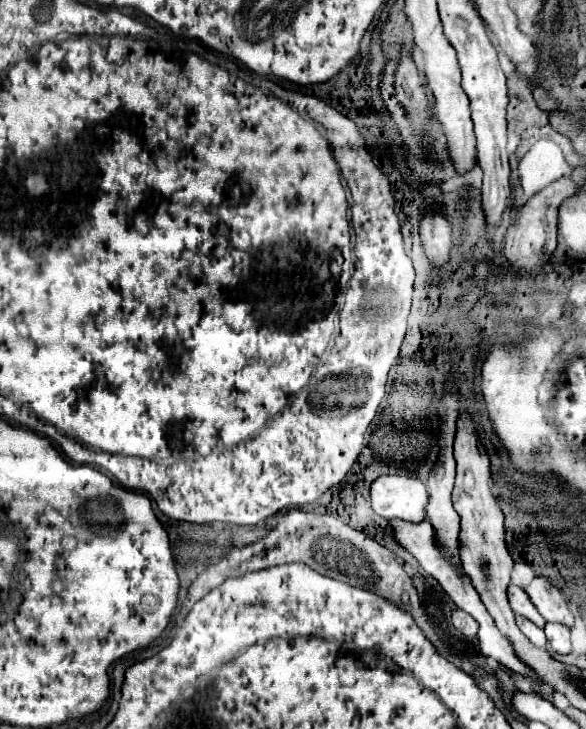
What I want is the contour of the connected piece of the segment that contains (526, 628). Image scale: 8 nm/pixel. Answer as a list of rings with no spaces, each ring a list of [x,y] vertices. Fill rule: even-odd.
[[[515,617],[515,619],[517,619],[517,627],[523,631],[523,635],[525,635],[525,637],[529,637],[529,639],[531,639],[531,643],[535,643],[535,645],[539,645],[539,647],[545,647],[547,639],[545,639],[543,629],[539,629],[537,625],[529,623],[525,617]]]

